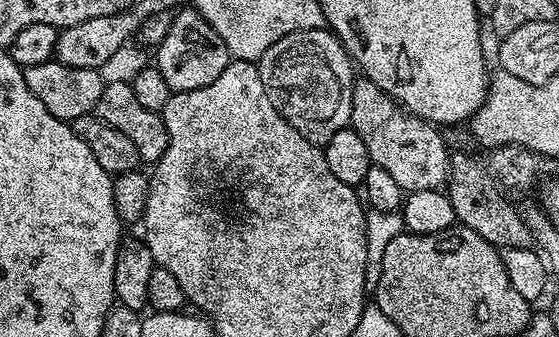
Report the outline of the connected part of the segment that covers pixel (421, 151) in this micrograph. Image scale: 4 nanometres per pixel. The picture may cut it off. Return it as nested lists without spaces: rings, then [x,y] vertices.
[[[356,79],[352,82],[350,127],[362,138],[362,143],[366,143],[366,151],[370,151],[372,164],[382,167],[382,171],[387,171],[393,177],[394,183],[398,183],[398,187],[404,189],[405,194],[440,189],[447,182],[450,146],[445,141],[443,132],[429,121],[423,121],[420,117],[407,113],[394,98],[386,95],[386,91],[374,87],[374,83],[367,79]]]

